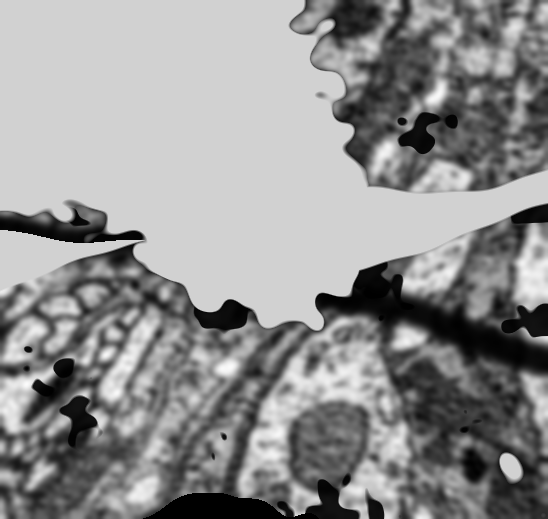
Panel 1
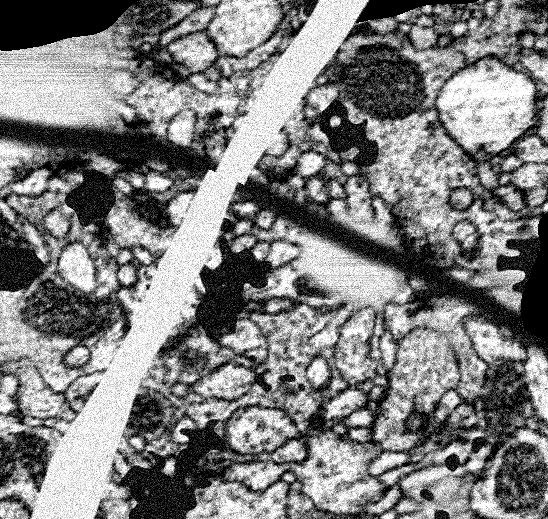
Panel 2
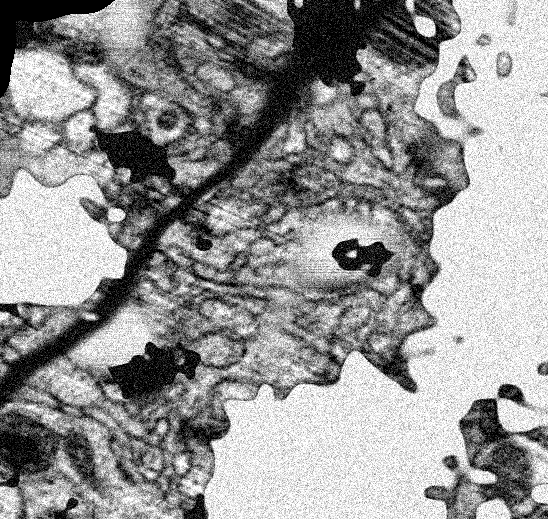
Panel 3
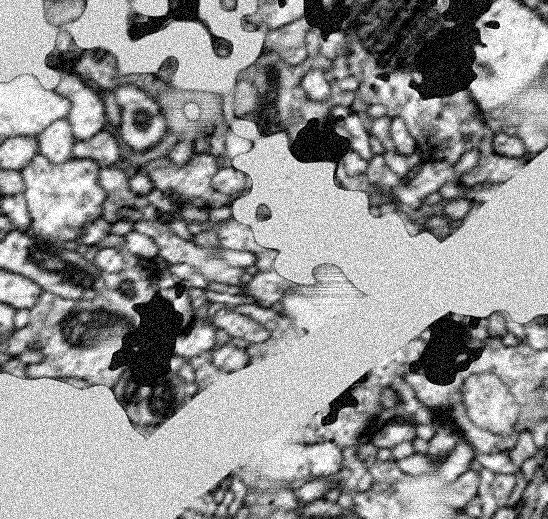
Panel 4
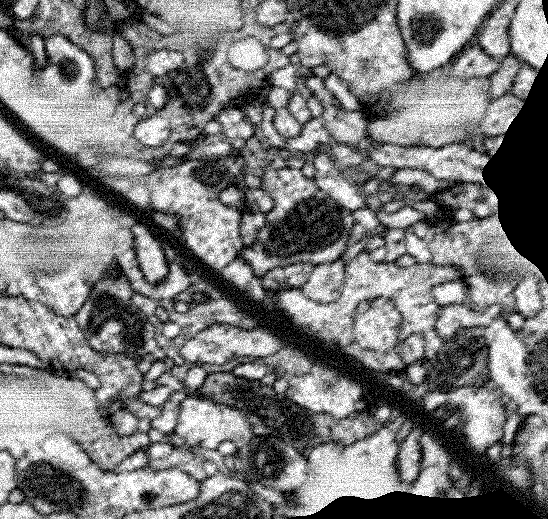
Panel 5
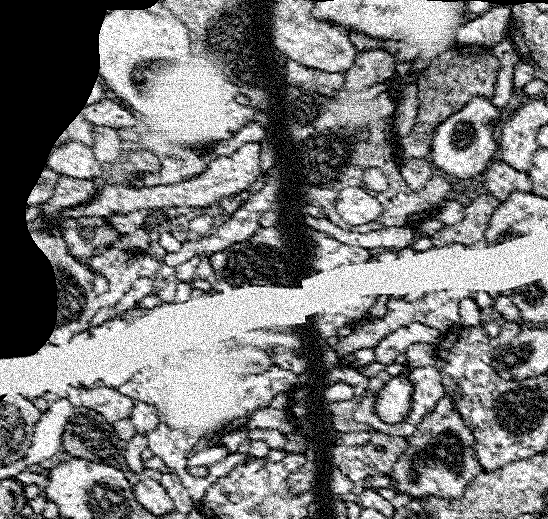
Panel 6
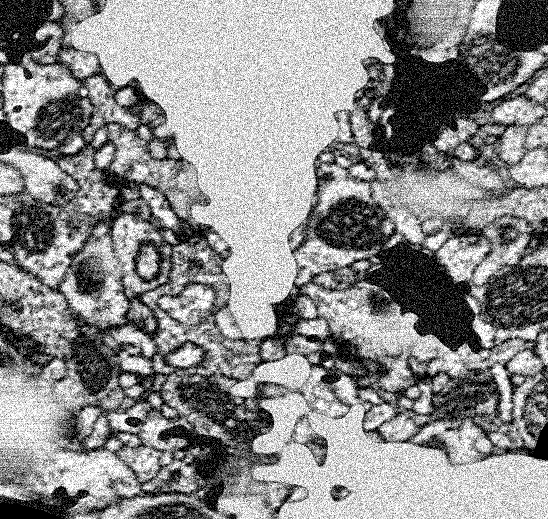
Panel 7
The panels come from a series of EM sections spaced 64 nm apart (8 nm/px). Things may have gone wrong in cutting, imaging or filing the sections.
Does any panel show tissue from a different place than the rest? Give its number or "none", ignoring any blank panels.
1

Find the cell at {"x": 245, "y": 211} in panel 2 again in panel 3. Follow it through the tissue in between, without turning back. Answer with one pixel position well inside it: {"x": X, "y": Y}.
{"x": 275, "y": 212}

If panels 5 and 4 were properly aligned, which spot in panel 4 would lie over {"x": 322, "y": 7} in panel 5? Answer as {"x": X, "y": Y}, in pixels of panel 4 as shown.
{"x": 381, "y": 43}

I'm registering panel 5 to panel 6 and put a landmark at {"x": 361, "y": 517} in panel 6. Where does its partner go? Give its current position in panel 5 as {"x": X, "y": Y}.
{"x": 174, "y": 383}

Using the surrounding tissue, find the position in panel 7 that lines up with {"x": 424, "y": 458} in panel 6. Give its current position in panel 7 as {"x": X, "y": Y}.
{"x": 107, "y": 301}

